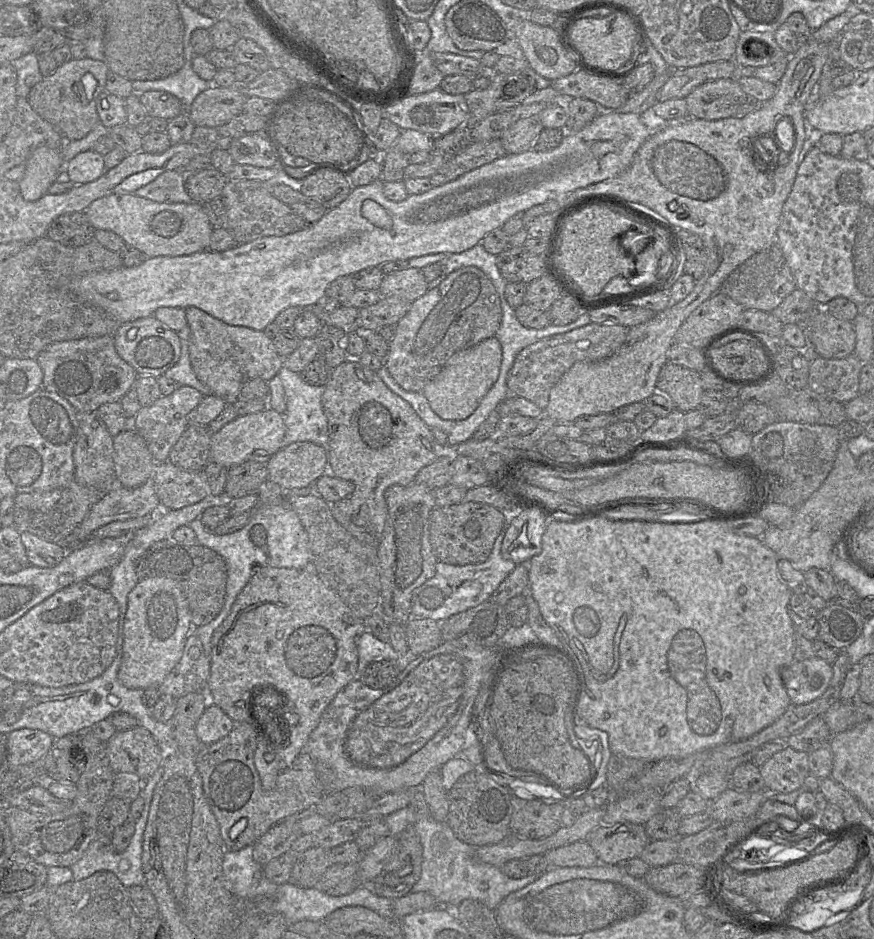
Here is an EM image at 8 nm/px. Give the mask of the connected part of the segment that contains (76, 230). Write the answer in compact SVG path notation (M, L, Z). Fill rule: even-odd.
M72 212L54 220L46 236L65 246L80 247L94 240L95 231L85 212Z

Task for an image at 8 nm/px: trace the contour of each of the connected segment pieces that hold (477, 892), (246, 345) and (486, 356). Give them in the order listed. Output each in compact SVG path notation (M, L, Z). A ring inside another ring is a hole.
M409 806L385 816L385 820L392 836L398 836L409 825L415 826L423 849L422 868L420 878L410 892L427 892L440 906L457 907L463 900L472 899L495 910L510 893L533 883L540 876L530 874L519 879L506 876L500 867L478 861L476 858L478 846L469 845L458 839L446 822L439 822L432 816L416 820Z
M196 307L185 308L185 313L190 327L192 369L213 395L226 404L234 404L239 399L240 388L247 380L260 378L269 381L283 367L283 358L276 352L272 339L263 331L228 325Z
M496 336L453 354L437 376L430 380L422 393L432 410L444 420L468 418L482 398L497 381L502 363L502 346Z

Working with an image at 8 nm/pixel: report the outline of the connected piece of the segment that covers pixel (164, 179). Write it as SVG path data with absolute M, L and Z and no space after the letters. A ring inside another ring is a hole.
M167 171L134 194L159 203L192 203L185 189L185 179L186 174L182 171Z

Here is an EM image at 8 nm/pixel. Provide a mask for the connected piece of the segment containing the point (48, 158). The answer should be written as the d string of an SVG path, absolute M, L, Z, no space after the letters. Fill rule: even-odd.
M37 148L25 162L25 173L19 181L24 200L33 202L41 199L63 170L61 149Z

